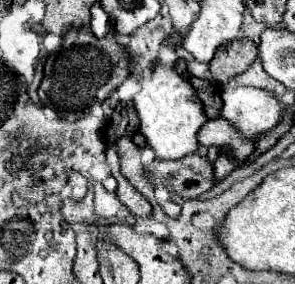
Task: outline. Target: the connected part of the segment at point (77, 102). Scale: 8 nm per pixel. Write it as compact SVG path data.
M73 28L63 36L63 44L57 52L53 52L43 70L43 80L38 89L43 106L51 106L63 118L83 118L91 112L95 104L101 104L109 98L113 90L117 90L125 78L129 76L129 64L125 56L127 52L117 46L113 34L97 40L89 28Z

